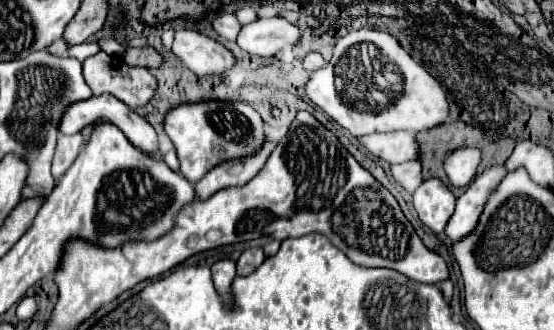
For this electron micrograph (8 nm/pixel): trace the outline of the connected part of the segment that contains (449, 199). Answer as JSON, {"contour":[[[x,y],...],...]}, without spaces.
{"contour":[[[428,179],[414,191],[412,203],[420,221],[434,233],[440,233],[454,213],[456,197],[440,179]]]}

